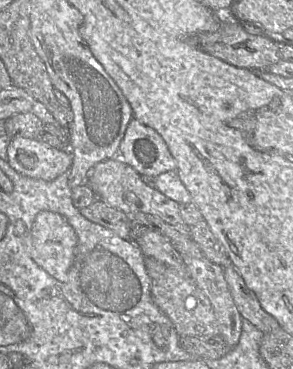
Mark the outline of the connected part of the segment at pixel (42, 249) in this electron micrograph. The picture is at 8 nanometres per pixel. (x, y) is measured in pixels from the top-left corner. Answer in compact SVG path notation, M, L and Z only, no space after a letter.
M39 212L31 229L32 259L52 277L68 280L78 242L74 228L60 214Z

